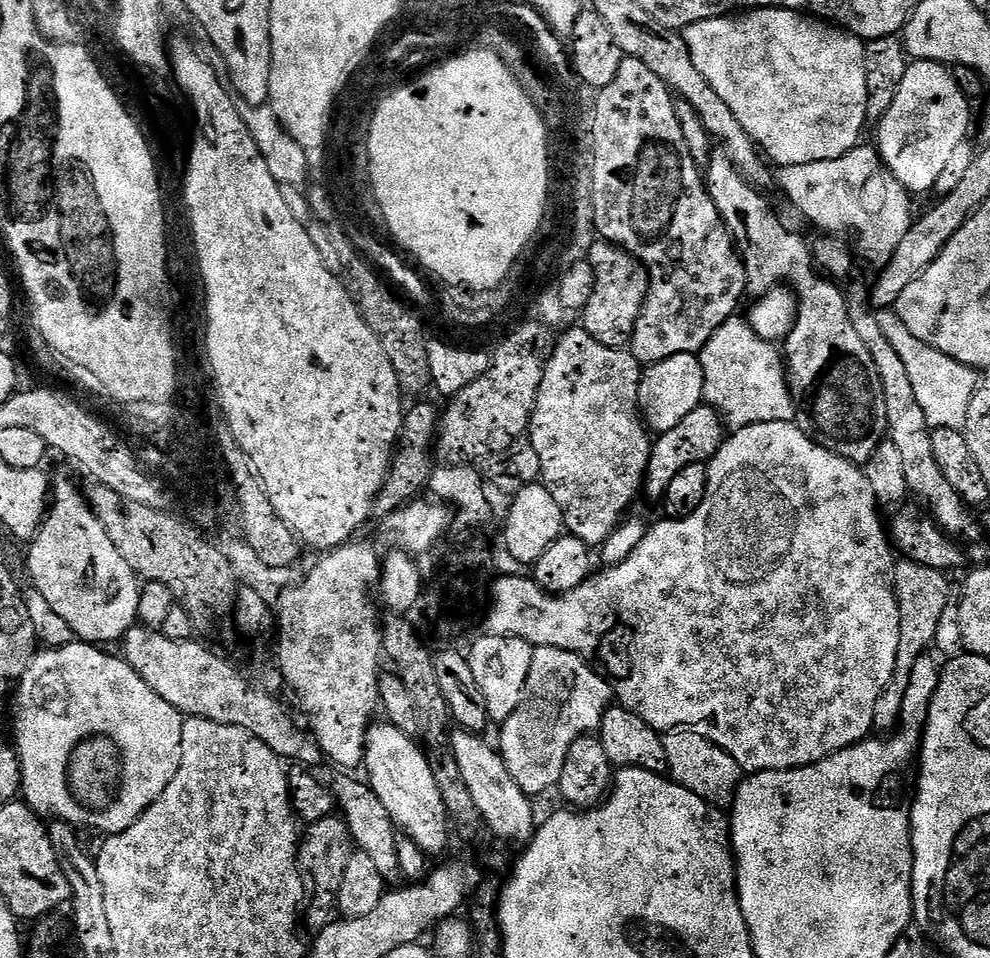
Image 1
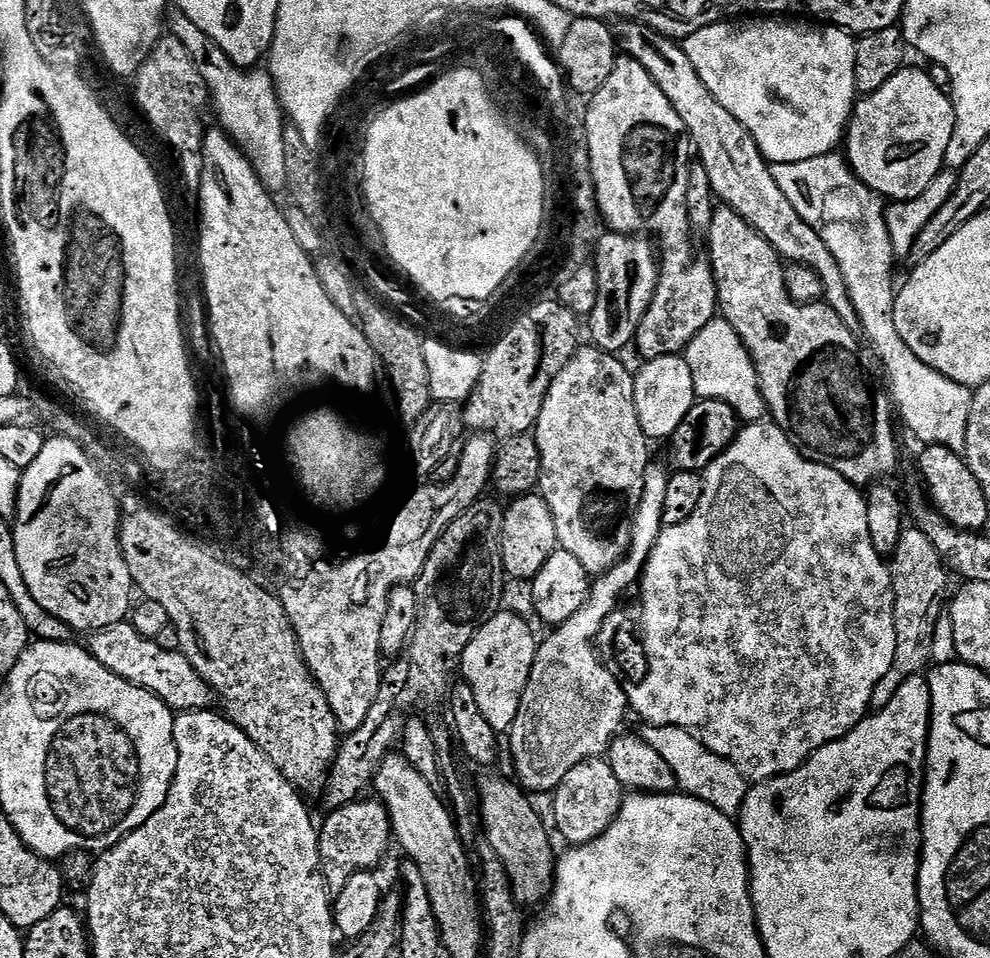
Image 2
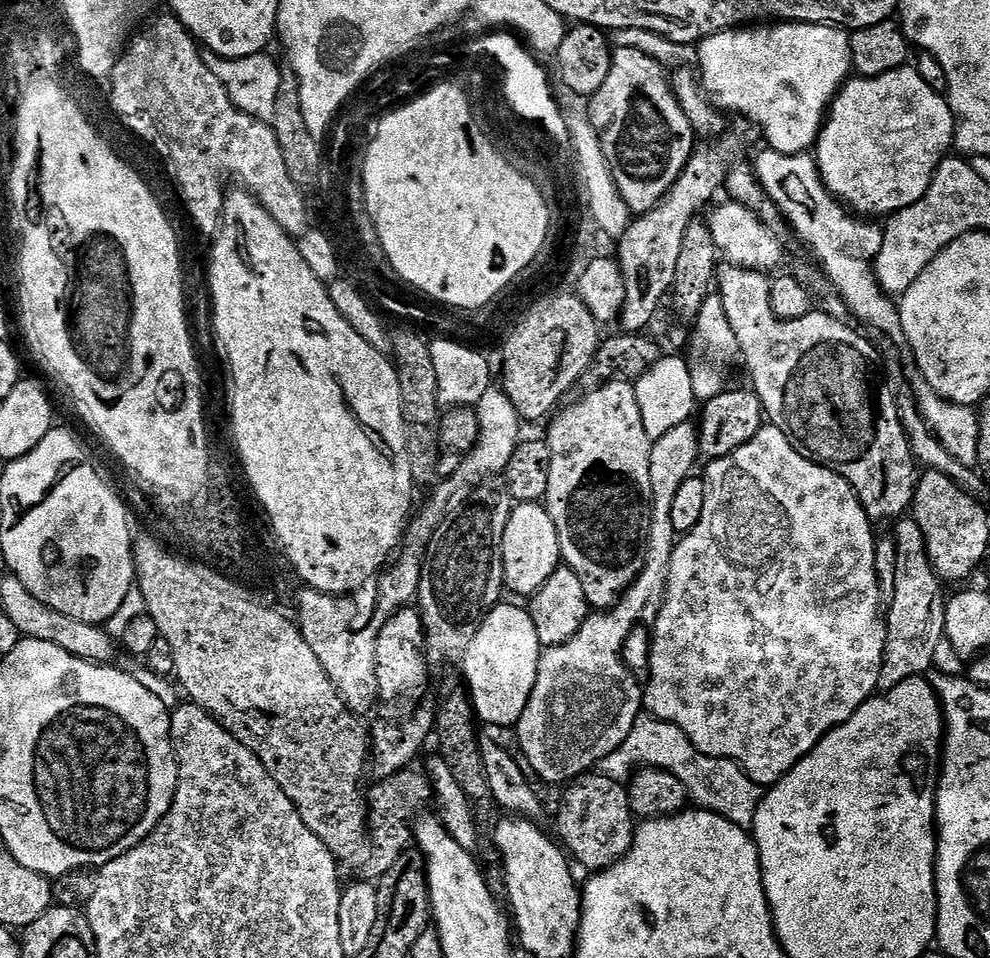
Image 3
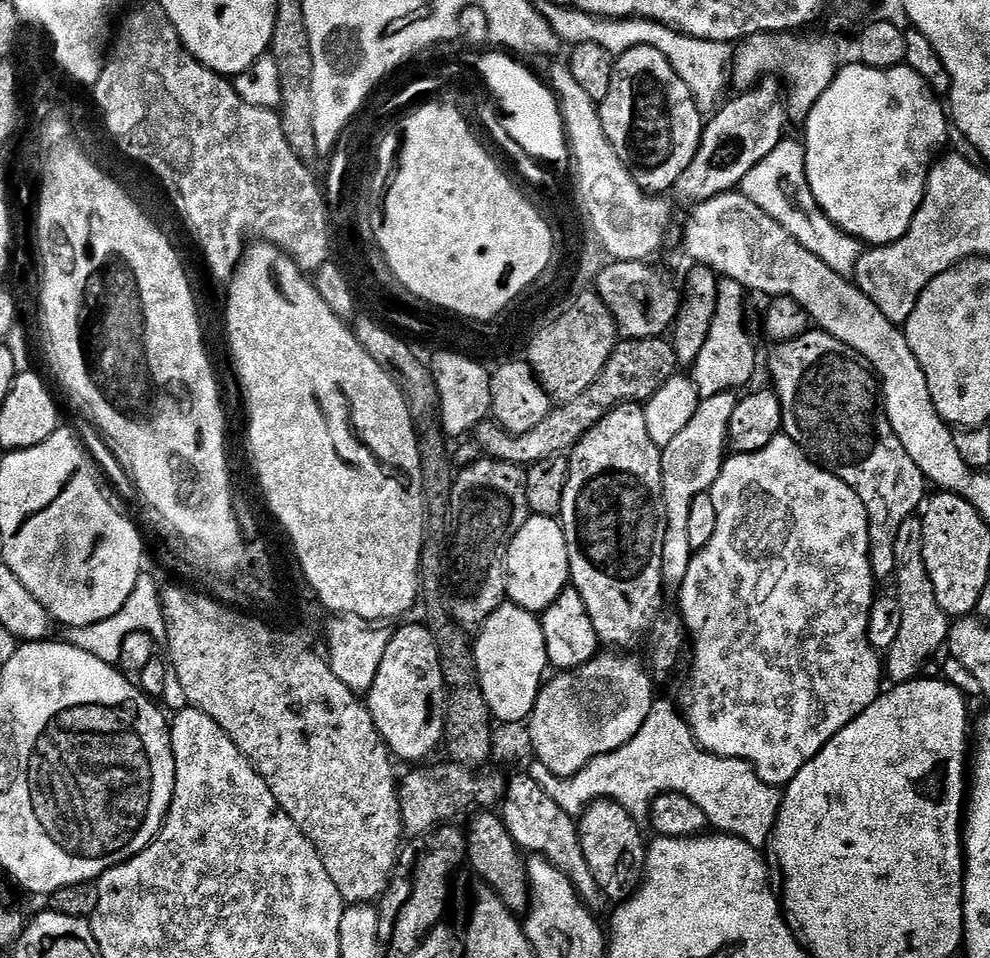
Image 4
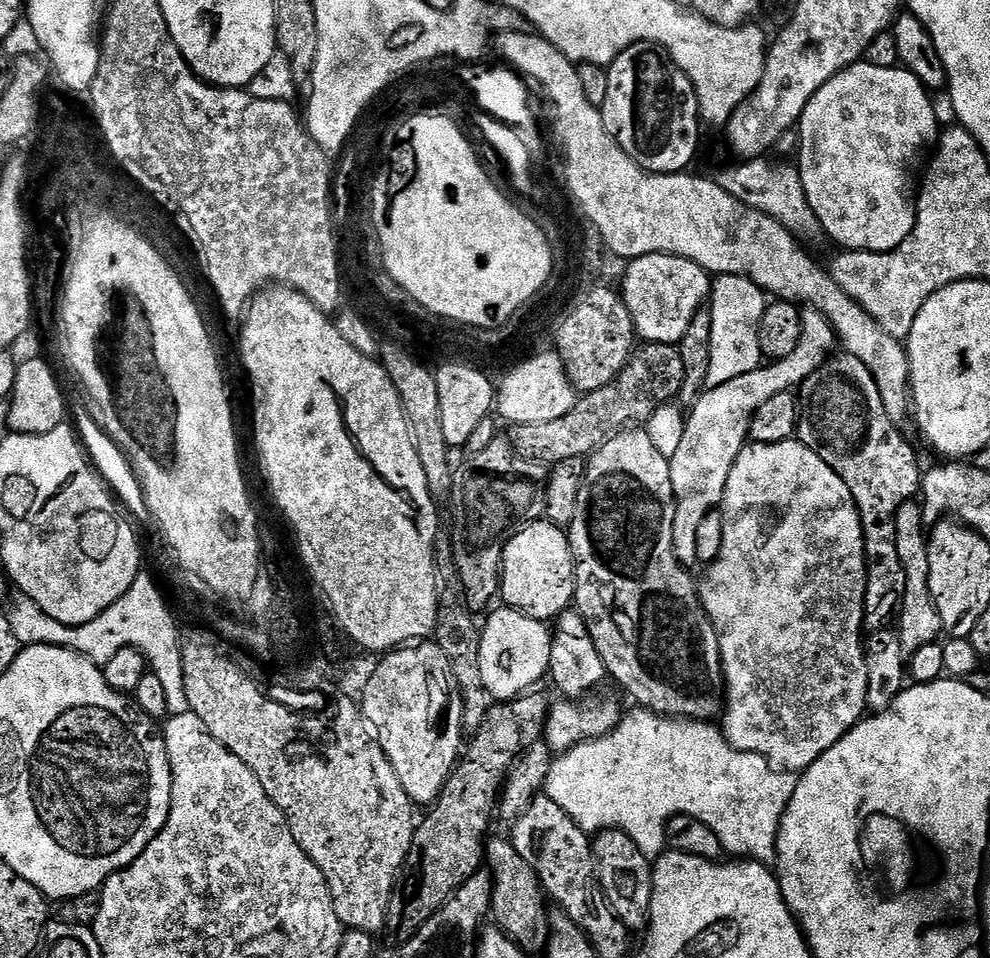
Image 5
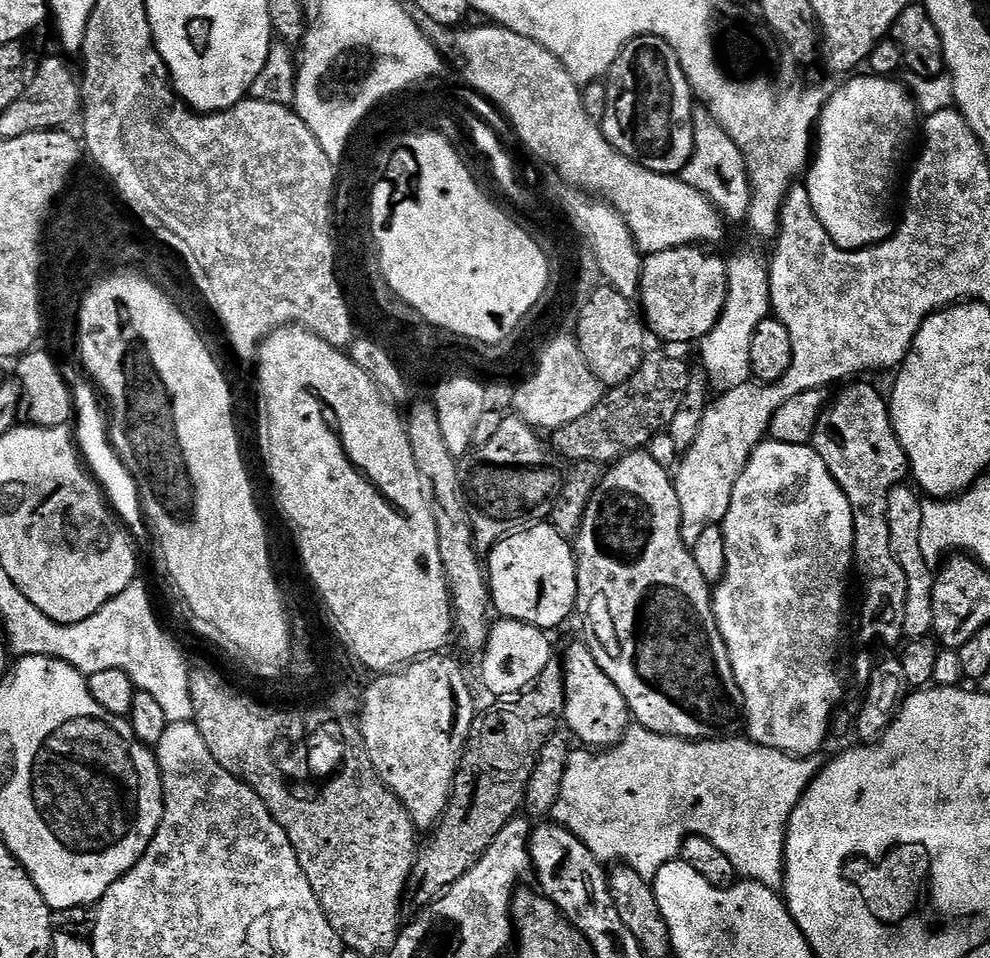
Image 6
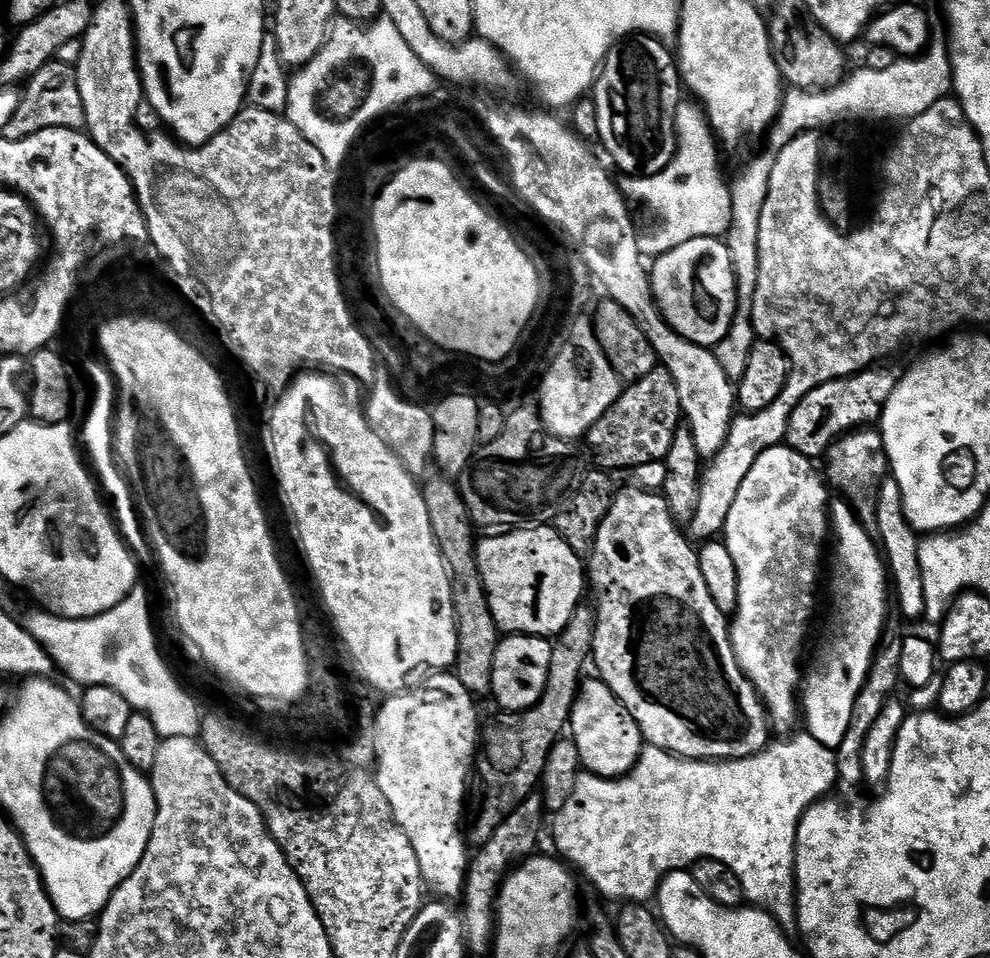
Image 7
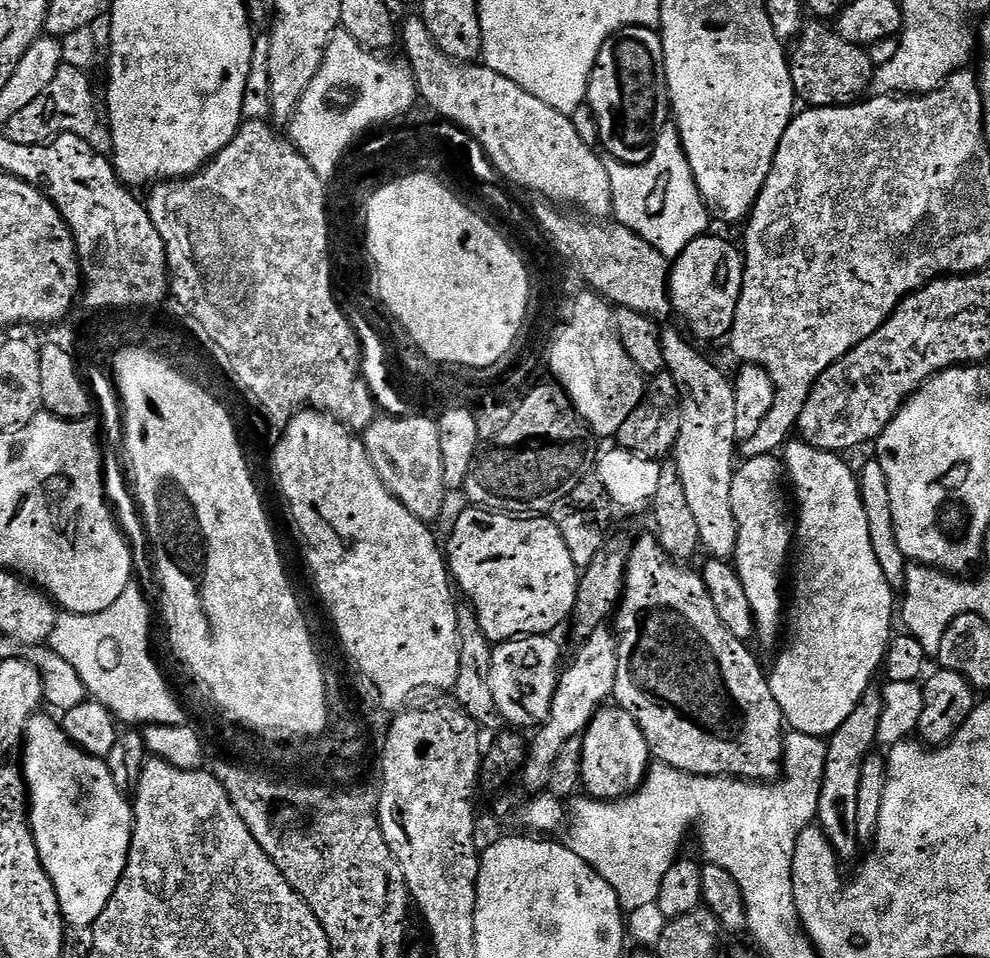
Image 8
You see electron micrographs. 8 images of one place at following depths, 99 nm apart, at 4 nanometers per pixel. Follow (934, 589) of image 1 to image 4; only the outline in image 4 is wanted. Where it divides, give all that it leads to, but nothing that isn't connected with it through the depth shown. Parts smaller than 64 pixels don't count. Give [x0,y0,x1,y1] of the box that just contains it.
[886,515,950,685]

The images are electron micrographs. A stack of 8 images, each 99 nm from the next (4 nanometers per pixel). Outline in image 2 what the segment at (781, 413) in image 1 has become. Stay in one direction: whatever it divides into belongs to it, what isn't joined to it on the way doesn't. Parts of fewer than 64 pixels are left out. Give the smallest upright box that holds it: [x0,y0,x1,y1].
[684,316,767,422]

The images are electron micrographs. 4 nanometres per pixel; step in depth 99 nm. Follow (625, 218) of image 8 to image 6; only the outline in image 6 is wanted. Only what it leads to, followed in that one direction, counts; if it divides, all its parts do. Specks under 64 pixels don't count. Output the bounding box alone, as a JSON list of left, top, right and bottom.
[682,106,752,221]

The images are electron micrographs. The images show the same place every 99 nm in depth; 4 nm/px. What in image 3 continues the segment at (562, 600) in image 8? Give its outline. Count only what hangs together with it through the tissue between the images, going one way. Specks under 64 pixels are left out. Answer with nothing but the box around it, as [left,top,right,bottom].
[502,503,562,598]

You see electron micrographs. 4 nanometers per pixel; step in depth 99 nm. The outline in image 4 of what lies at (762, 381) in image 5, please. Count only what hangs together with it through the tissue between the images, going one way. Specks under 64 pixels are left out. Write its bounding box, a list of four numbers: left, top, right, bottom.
[660,391,738,589]

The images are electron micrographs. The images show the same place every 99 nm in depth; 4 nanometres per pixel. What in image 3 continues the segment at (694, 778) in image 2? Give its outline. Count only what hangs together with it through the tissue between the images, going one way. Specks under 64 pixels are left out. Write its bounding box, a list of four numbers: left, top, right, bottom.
[598,714,761,829]

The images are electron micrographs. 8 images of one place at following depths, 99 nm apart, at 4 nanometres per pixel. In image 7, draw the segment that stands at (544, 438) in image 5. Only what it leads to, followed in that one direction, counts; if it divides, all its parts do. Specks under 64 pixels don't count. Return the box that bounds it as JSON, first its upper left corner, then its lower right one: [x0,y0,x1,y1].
[586,366,682,470]

